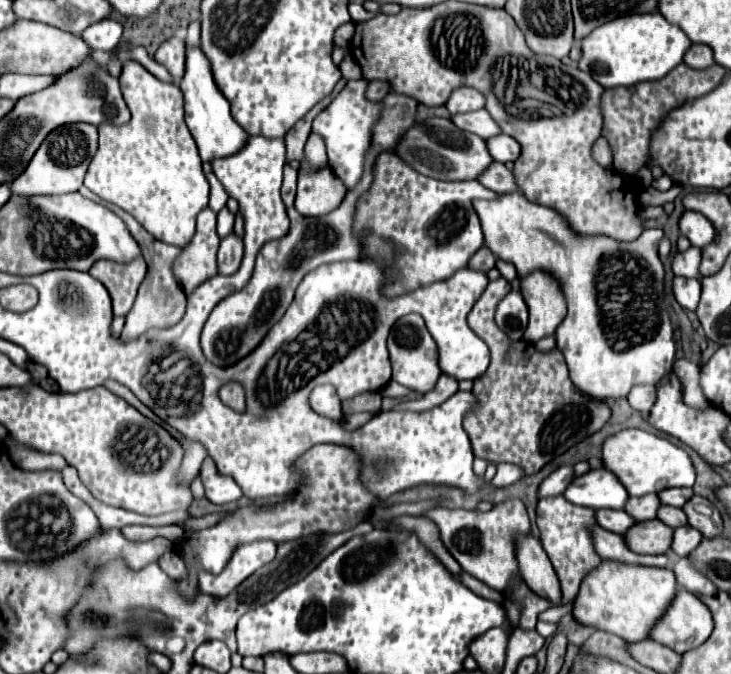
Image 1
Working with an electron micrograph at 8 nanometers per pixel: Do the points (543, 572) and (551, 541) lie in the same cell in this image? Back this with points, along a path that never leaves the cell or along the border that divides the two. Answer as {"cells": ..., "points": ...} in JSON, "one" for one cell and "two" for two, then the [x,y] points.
{"cells":"two","points":[[540,539],[542,548],[546,551],[558,575],[561,586],[561,605]]}

